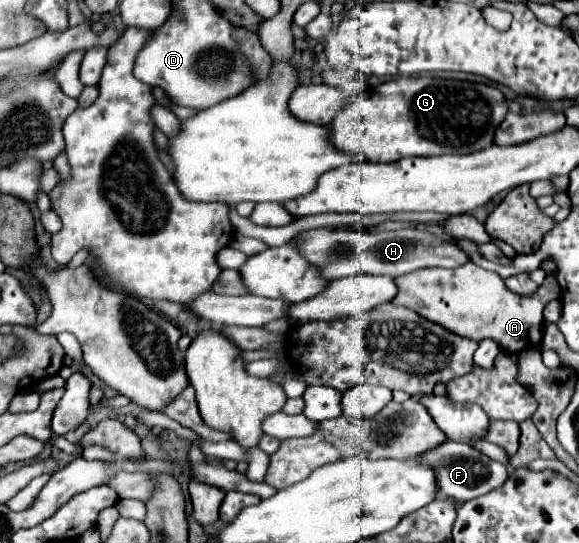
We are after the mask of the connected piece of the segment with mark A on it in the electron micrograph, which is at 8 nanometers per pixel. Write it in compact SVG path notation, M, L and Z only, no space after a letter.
M466 263L458 269L420 269L394 279L398 295L394 305L410 307L414 313L440 323L472 341L494 339L506 353L520 353L528 349L540 349L542 343L542 309L548 301L556 299L560 287L554 275L548 275L532 297L520 297L506 289L502 277L496 271L486 271L474 263Z

